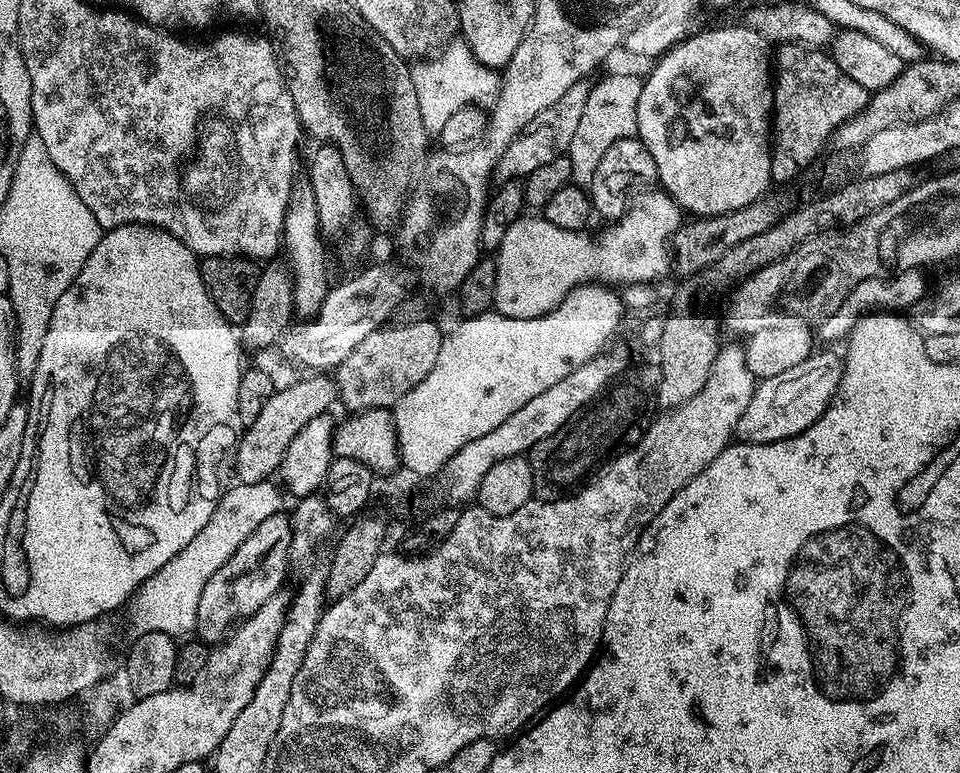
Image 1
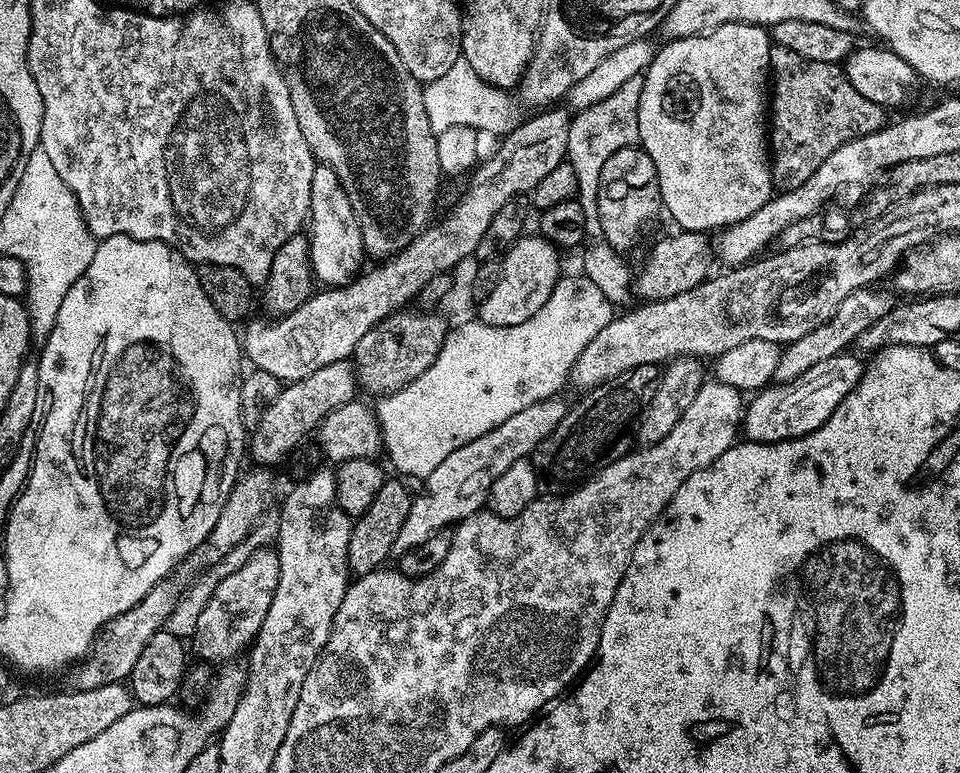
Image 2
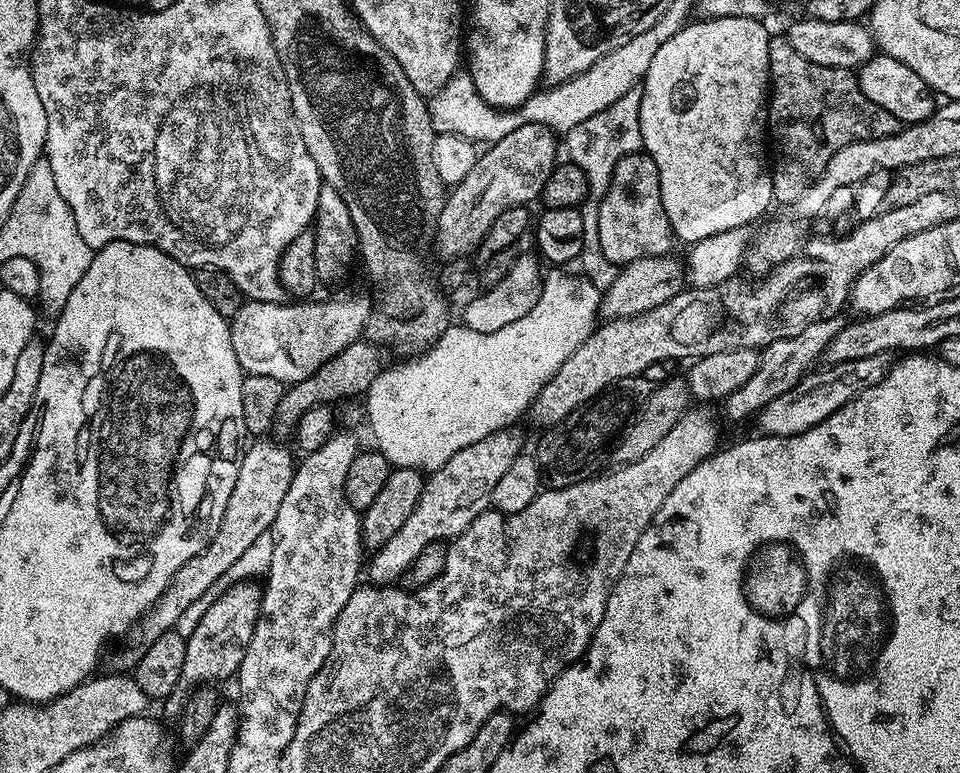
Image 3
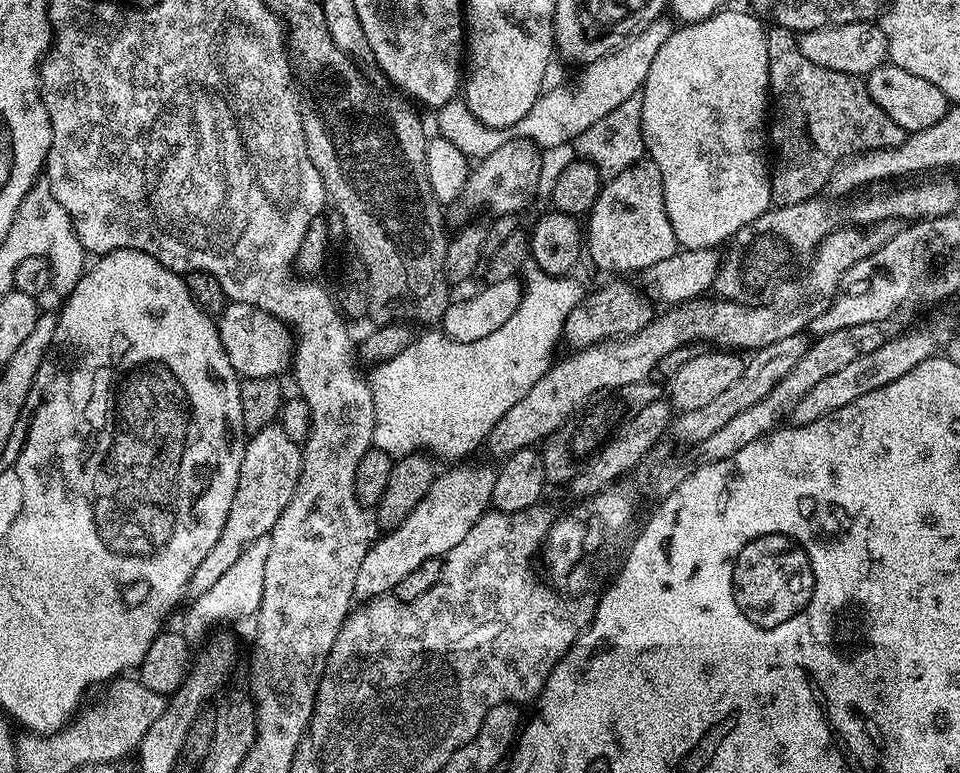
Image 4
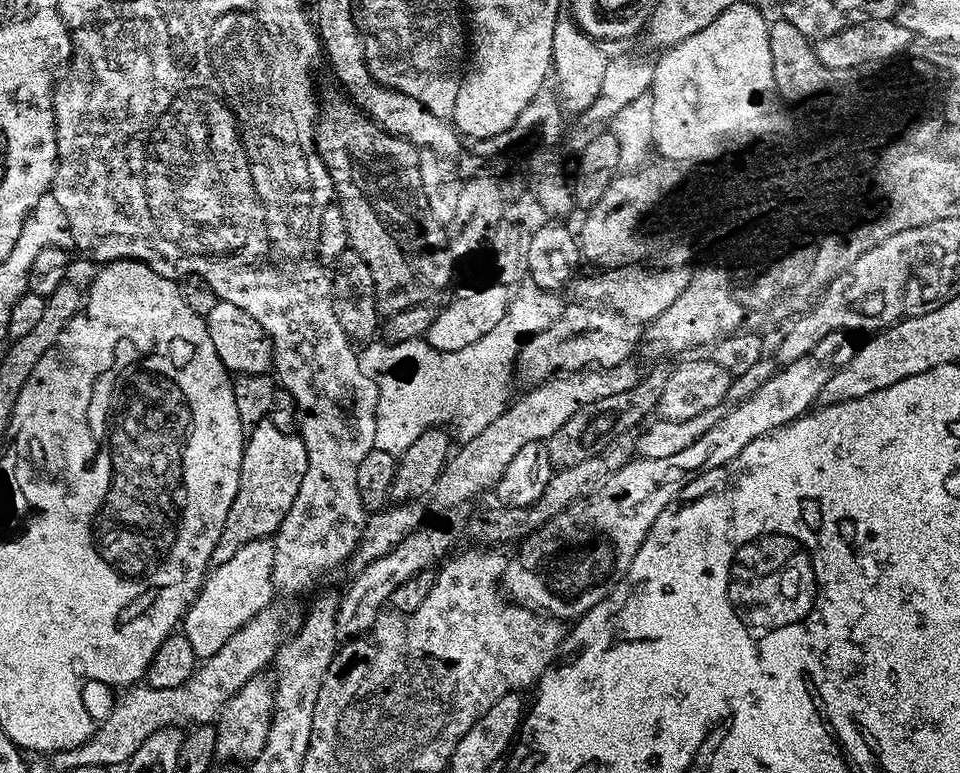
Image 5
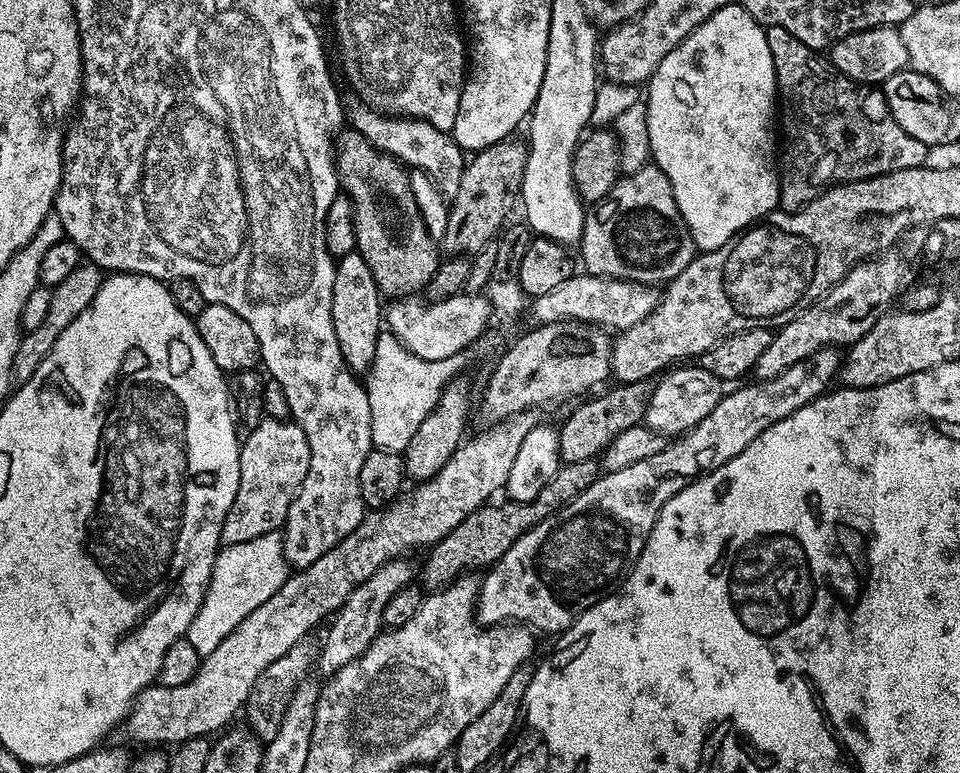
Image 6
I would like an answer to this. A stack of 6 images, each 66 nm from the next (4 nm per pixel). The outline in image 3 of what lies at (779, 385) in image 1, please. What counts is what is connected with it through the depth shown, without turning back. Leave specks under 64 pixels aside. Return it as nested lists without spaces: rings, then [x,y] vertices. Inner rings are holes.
[[[889,353],[874,354],[870,358],[862,358],[858,362],[842,362],[821,367],[821,372],[813,371],[804,376],[791,391],[774,398],[758,413],[759,431],[765,436],[793,436],[802,434],[818,422],[832,417],[840,411],[843,404],[849,404],[855,396],[859,396],[868,388],[880,385],[882,378],[890,367]]]

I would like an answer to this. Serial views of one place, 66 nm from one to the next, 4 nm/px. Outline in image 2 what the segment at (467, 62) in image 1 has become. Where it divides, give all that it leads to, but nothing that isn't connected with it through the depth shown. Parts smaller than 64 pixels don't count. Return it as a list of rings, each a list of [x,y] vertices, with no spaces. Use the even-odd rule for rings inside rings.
[[[463,58],[456,60],[446,74],[423,85],[423,89],[426,118],[430,118],[430,130],[437,134],[442,130],[450,130],[450,126],[470,126],[477,134],[489,132],[495,138],[503,138],[513,132],[526,116],[525,109],[515,95],[478,78],[478,74],[474,74]]]

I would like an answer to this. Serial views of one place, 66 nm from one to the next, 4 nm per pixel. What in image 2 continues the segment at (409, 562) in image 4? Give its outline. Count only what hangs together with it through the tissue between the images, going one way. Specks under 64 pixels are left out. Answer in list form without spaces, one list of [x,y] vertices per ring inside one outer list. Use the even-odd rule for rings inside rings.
[[[560,398],[534,402],[534,406],[526,406],[526,410],[518,410],[518,414],[506,418],[502,426],[486,430],[482,438],[474,438],[466,442],[466,446],[458,446],[454,454],[449,454],[429,476],[423,477],[424,489],[415,493],[410,514],[406,514],[406,522],[402,522],[402,530],[398,530],[393,553],[410,550],[426,542],[432,532],[455,526],[481,511],[488,503],[488,491],[494,478],[498,478],[512,463],[531,457],[558,422],[562,422],[565,411],[566,404]]]

